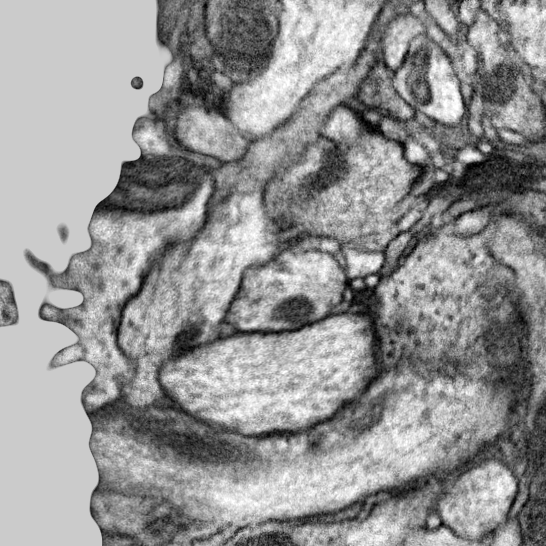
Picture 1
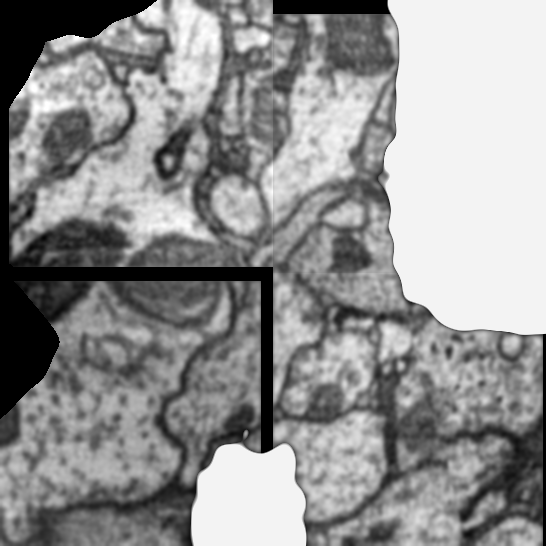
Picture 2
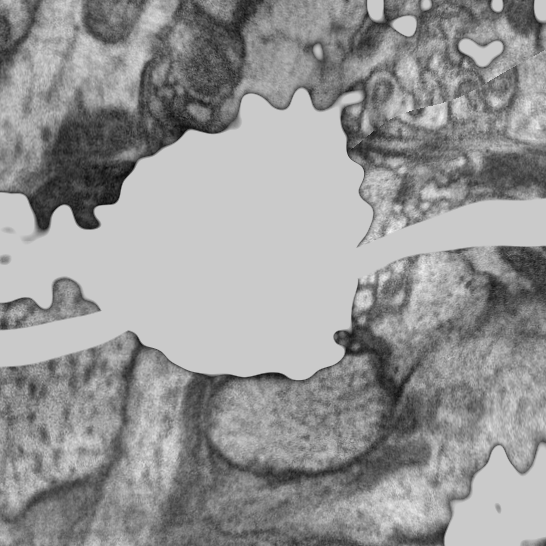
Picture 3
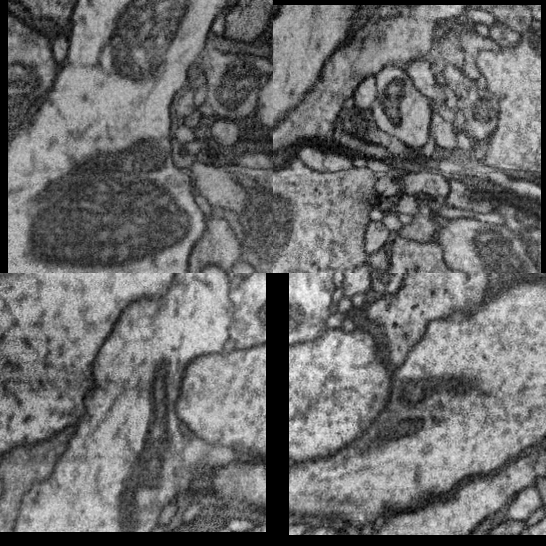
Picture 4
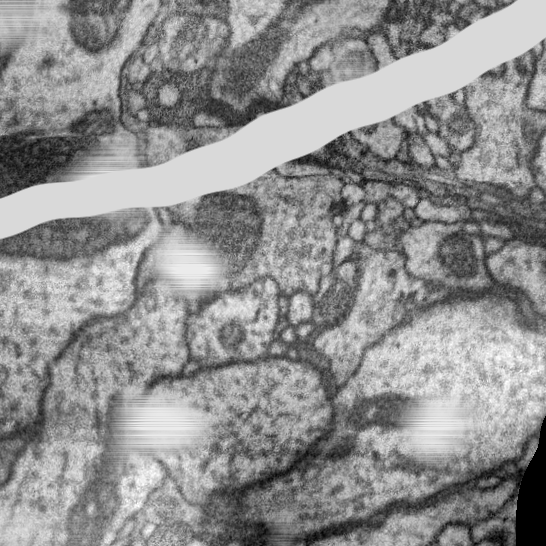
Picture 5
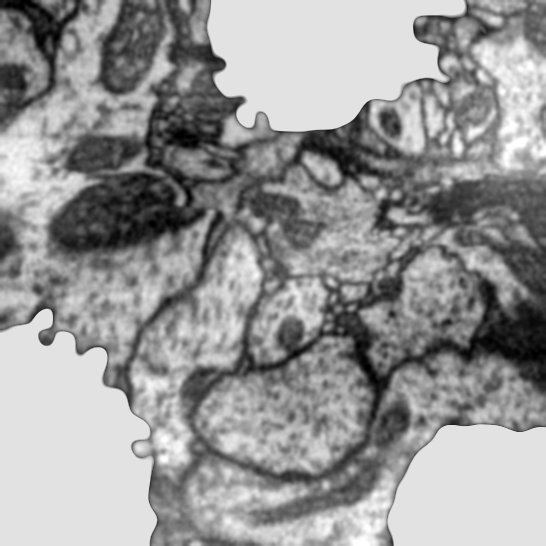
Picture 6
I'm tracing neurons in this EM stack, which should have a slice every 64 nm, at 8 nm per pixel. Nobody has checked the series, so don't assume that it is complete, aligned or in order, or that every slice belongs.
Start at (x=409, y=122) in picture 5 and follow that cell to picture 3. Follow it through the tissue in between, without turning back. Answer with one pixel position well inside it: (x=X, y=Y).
(x=409, y=72)

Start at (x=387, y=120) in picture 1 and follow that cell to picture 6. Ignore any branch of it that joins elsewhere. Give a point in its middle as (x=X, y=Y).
(x=372, y=181)

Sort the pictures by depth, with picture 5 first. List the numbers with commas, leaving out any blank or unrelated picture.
5, 4, 3, 6, 1, 2

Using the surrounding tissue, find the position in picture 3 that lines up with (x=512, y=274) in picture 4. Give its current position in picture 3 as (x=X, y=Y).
(x=517, y=286)

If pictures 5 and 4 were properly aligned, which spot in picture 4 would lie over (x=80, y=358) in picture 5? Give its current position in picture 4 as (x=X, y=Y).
(x=121, y=353)

